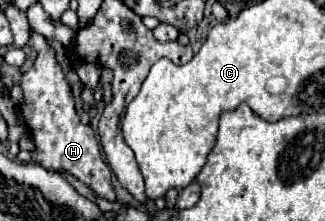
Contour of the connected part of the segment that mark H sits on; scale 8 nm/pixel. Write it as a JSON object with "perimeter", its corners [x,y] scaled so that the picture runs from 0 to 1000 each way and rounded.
{"perimeter":[[[92,136],[86,208],[117,253],[111,253],[105,299],[92,308],[92,326],[80,326],[68,344],[62,380],[68,380],[68,407],[74,407],[74,462],[55,489],[62,489],[62,516],[74,534],[74,561],[92,588],[92,633],[111,661],[92,688],[98,724],[111,742],[123,742],[129,760],[142,760],[142,769],[209,778],[215,796],[240,805],[271,851],[283,851],[302,896],[351,914],[357,869],[351,869],[351,842],[345,842],[345,769],[314,724],[308,652],[295,633],[295,606],[289,606],[283,570],[246,552],[246,525],[234,507],[222,389],[215,389],[203,335],[191,326],[191,299],[172,271],[166,217],[154,208],[154,190],[129,154],[117,154],[105,136]]]}

